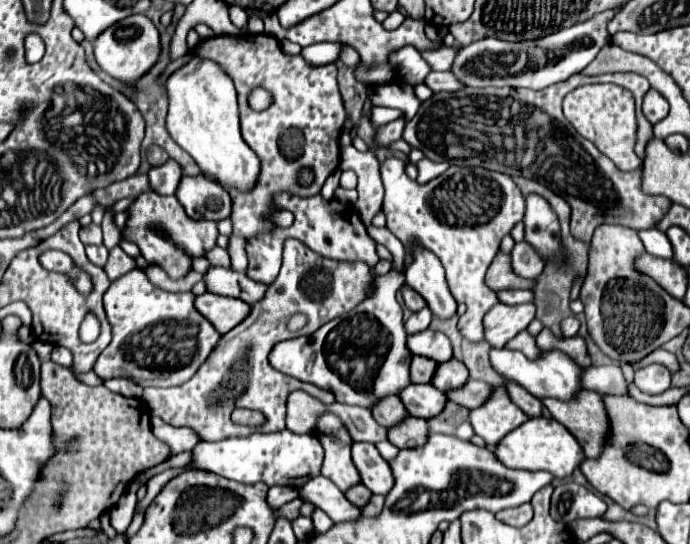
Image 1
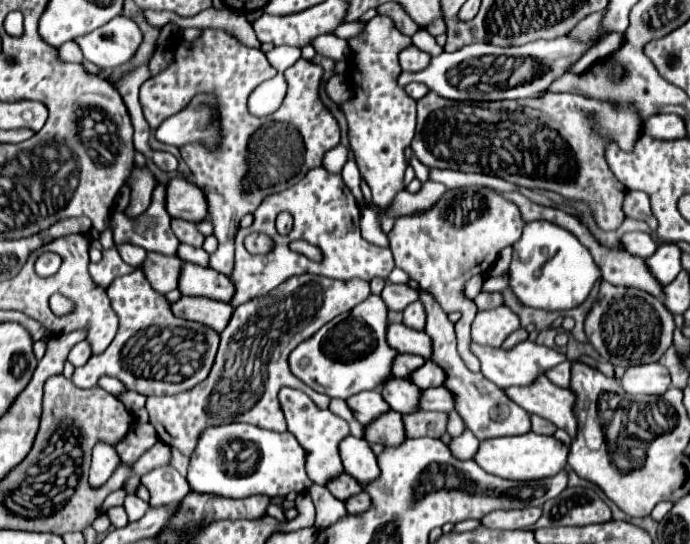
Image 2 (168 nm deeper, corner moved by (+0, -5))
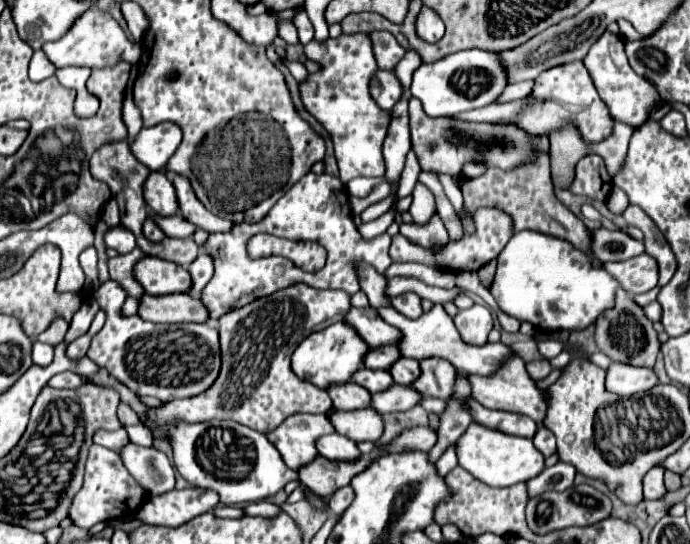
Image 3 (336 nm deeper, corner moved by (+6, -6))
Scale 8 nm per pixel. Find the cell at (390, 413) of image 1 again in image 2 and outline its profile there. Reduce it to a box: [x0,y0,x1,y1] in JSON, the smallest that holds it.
[346,391,390,425]

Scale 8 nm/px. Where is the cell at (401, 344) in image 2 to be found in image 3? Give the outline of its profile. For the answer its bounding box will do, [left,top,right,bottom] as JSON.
[344,308,400,346]

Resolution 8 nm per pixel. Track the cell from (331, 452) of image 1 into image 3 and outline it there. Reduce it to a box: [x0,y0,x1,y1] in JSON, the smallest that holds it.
[266,414,332,470]

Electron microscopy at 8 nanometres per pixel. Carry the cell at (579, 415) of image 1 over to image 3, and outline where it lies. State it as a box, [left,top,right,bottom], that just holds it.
[468,354,546,424]

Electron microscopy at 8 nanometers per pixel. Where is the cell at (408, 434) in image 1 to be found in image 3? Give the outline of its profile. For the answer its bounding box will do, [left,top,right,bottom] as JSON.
[328,410,382,442]

